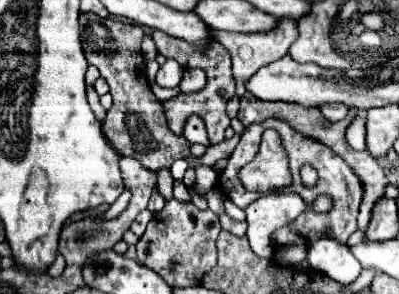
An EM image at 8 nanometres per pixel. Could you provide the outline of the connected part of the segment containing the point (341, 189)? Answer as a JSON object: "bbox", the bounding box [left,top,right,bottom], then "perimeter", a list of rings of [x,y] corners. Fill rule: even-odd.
{"bbox":[266,119,362,245],"perimeter":[[[268,119],[266,125],[272,127],[272,129],[276,129],[280,133],[282,147],[288,153],[290,171],[292,171],[292,183],[286,187],[286,192],[302,195],[302,199],[304,199],[306,205],[312,205],[320,195],[330,195],[332,197],[332,209],[330,211],[316,213],[312,209],[306,209],[294,223],[290,223],[290,231],[294,231],[306,245],[316,243],[322,237],[322,231],[330,233],[336,243],[346,245],[348,237],[358,229],[356,217],[358,217],[358,207],[360,207],[360,201],[362,201],[362,183],[358,183],[356,175],[350,171],[350,167],[346,165],[346,161],[338,159],[338,155],[334,155],[334,151],[330,151],[330,147],[326,147],[326,145],[322,145],[322,143],[310,139],[310,137],[304,137],[304,135],[296,133],[282,119]],[[304,163],[310,163],[312,167],[316,167],[318,169],[318,177],[320,177],[318,185],[312,187],[312,189],[306,189],[306,191],[304,191],[304,187],[300,183],[300,167]]]}

